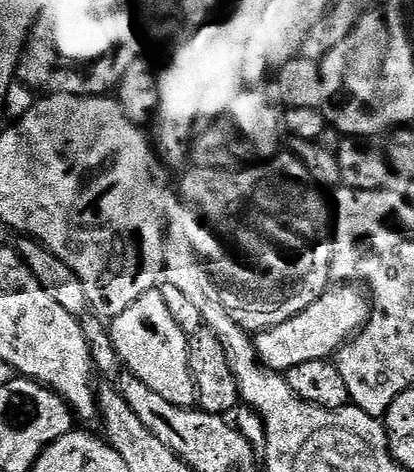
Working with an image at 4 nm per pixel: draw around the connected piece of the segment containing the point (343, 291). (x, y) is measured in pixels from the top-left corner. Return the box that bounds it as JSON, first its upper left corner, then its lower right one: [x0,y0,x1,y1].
[254,285,372,373]

